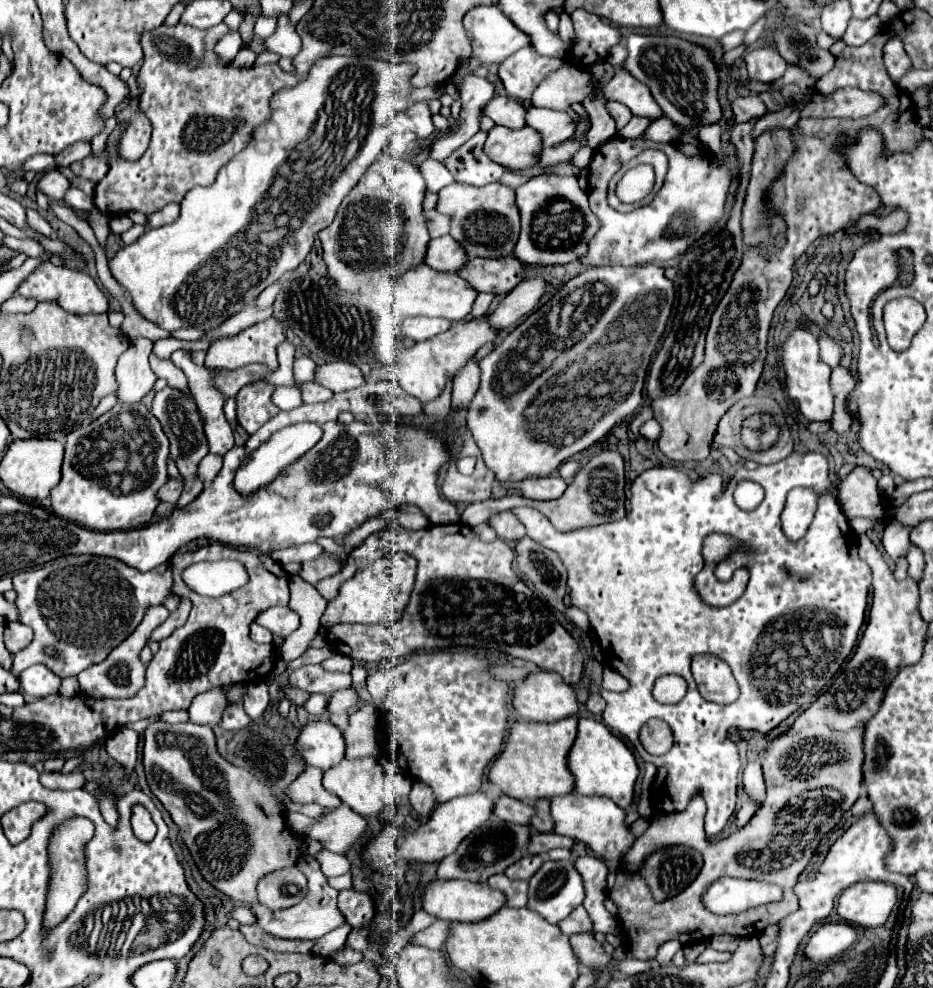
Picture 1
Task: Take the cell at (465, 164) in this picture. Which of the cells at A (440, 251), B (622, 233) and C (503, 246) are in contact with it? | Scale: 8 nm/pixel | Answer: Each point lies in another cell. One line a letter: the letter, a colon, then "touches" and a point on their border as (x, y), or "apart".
A: apart
B: apart
C: touches (475, 185)

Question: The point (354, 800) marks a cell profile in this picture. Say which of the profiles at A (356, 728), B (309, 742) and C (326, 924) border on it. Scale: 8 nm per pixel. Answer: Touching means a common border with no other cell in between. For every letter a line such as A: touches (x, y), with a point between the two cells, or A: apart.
A: touches (361, 757)
B: touches (334, 765)
C: apart

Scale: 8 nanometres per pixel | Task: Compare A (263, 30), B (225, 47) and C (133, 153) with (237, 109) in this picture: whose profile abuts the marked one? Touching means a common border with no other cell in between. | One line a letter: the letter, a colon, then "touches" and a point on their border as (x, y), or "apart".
A: apart
B: touches (213, 54)
C: touches (122, 131)

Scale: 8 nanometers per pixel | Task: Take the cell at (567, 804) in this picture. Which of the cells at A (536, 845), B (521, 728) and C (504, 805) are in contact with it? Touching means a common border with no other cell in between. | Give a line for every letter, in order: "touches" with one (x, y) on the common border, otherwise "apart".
A: touches (564, 835)
B: touches (560, 794)
C: apart

